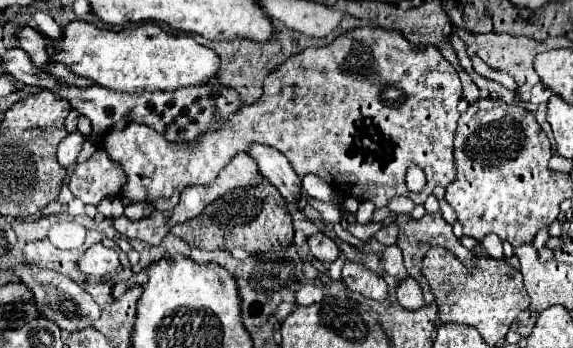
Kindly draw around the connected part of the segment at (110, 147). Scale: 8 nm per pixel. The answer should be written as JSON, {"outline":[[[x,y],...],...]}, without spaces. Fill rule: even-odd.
{"outline":[[[360,27],[342,33],[330,45],[308,47],[286,59],[278,69],[266,75],[264,93],[256,105],[246,105],[240,113],[234,113],[228,123],[216,125],[212,133],[206,133],[204,139],[194,145],[172,145],[154,129],[128,123],[122,131],[108,131],[100,147],[126,171],[128,181],[120,195],[130,201],[154,201],[156,197],[170,197],[186,185],[206,185],[216,179],[216,173],[220,173],[236,153],[244,151],[250,143],[262,143],[284,153],[298,177],[304,179],[312,173],[344,197],[372,201],[376,207],[386,207],[396,195],[424,203],[434,187],[448,187],[456,181],[454,133],[460,117],[460,99],[460,77],[438,47],[416,47],[400,31]],[[410,165],[418,165],[426,173],[426,187],[420,193],[412,193],[404,185]]]}

